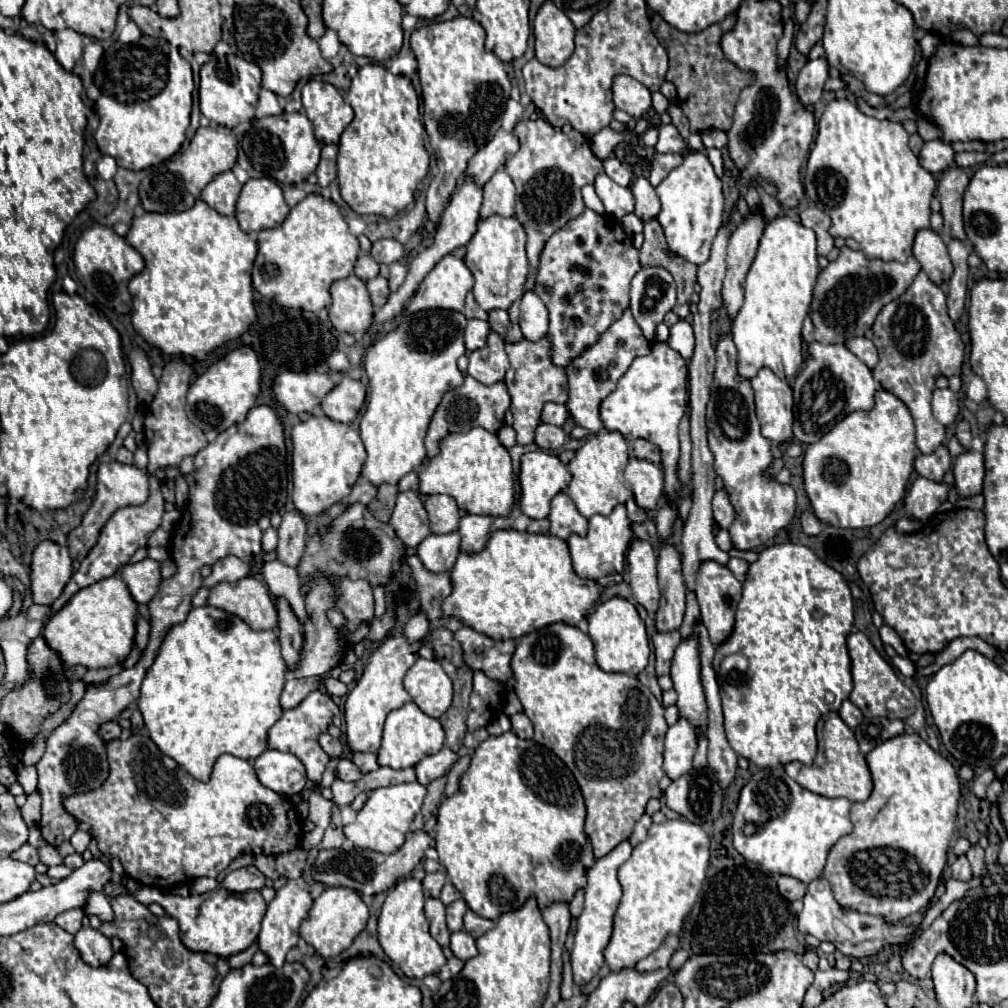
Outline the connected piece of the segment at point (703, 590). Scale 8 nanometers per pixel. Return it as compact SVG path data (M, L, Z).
M707 561L699 567L697 571L697 587L695 587L695 595L701 607L701 621L705 623L705 627L709 629L709 637L711 643L715 647L719 647L721 643L725 643L729 639L729 635L733 633L733 625L735 625L735 609L741 601L741 583L733 577L733 573L715 563L715 561Z

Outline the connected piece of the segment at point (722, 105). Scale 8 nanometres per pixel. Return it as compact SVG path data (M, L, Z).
M653 15L653 19L651 19L655 37L669 53L667 81L671 81L677 87L679 107L687 115L693 133L701 133L705 129L727 131L731 127L733 107L739 97L739 91L743 87L751 85L751 75L743 73L733 63L729 63L719 45L721 35L725 31L731 31L733 25L735 25L735 15L729 15L721 23L715 23L699 33L683 33L679 29L667 25L667 21L663 21L663 17L659 17L659 15Z

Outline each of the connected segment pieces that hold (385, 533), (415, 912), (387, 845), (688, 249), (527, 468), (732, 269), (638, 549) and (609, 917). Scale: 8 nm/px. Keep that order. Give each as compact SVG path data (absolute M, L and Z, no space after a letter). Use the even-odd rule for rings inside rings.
M353 503L341 517L335 519L335 525L325 535L315 535L309 539L305 555L299 563L299 575L303 581L303 593L309 589L309 575L315 571L327 575L345 575L351 579L367 579L371 585L387 583L395 571L399 571L401 557L405 547L395 537L395 531L387 525L377 521L367 505ZM401 547L401 549L399 549Z
M409 877L399 881L387 895L381 915L379 915L379 943L387 957L407 975L423 979L427 975L437 975L441 965L447 961L443 955L441 945L431 937L429 933L429 921L423 911L425 899L423 899L423 887L421 881Z
M399 783L399 785L389 785L389 787L371 791L367 803L357 813L357 819L343 829L345 837L353 841L355 847L361 847L361 849L395 853L395 849L399 849L405 841L405 835L413 823L413 817L421 809L425 793L427 793L427 787L421 783Z
M691 151L685 161L675 167L657 187L661 199L661 213L657 221L665 229L669 249L687 261L701 265L709 259L709 249L717 229L723 223L723 183L715 175L709 157L703 151Z
M531 451L525 453L521 457L521 473L519 473L519 483L521 483L521 511L531 517L531 519L545 519L549 515L549 503L551 499L561 493L563 489L567 489L567 485L571 483L571 473L567 469L567 465L557 457L551 455L547 451Z
M761 213L751 215L745 219L729 237L727 247L727 275L723 281L723 309L727 311L727 317L733 321L743 305L743 285L745 275L755 259L759 239L765 229L765 219Z
M635 539L627 553L629 567L629 587L639 605L647 609L647 613L655 613L659 609L659 585L657 585L657 555L647 541Z
M629 841L619 843L611 853L607 853L605 857L597 859L595 865L591 867L591 871L587 873L587 887L585 887L585 907L581 917L577 919L577 933L575 933L575 945L571 951L571 967L573 967L573 977L577 985L585 985L587 981L591 981L597 973L599 967L603 965L605 957L603 951L609 945L611 939L611 929L613 929L613 915L621 903L621 883L617 879L617 869L627 861L627 857L631 855L633 847Z

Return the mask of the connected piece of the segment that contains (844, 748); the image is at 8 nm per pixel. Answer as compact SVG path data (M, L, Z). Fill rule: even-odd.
M829 711L821 715L817 723L817 737L819 737L819 757L821 761L813 761L813 765L803 763L787 763L785 771L791 779L795 779L801 787L823 795L823 797L845 797L849 801L865 801L873 791L871 771L867 767L865 755L861 755L857 739L853 731L843 723L839 713Z

